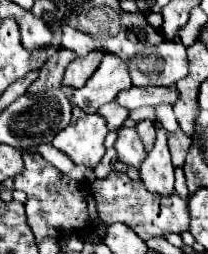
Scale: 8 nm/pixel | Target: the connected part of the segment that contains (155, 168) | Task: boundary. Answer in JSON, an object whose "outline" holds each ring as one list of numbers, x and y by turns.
{"outline":[[155,122,155,144,153,150,147,154,147,158,141,164,141,180,143,184,157,194,171,194,173,192,173,164,171,154,167,146,167,130,161,126,161,122]]}

